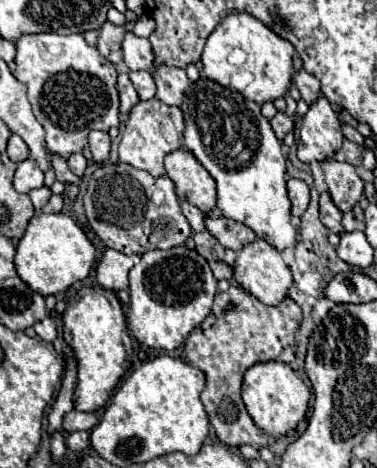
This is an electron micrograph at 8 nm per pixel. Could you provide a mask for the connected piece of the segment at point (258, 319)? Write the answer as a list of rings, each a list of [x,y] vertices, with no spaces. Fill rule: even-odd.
[[[234,285],[226,293],[216,295],[214,311],[220,313],[218,323],[208,329],[202,329],[202,333],[200,329],[194,329],[184,343],[186,359],[198,369],[202,369],[206,375],[206,387],[200,399],[210,417],[210,425],[216,429],[216,435],[222,443],[230,447],[240,445],[252,445],[254,449],[266,447],[268,433],[256,427],[256,423],[252,421],[242,403],[240,397],[242,375],[254,363],[276,361],[282,349],[294,343],[294,333],[302,323],[302,311],[288,297],[278,307],[262,305],[256,297]],[[228,305],[234,305],[234,309],[226,311]]]

